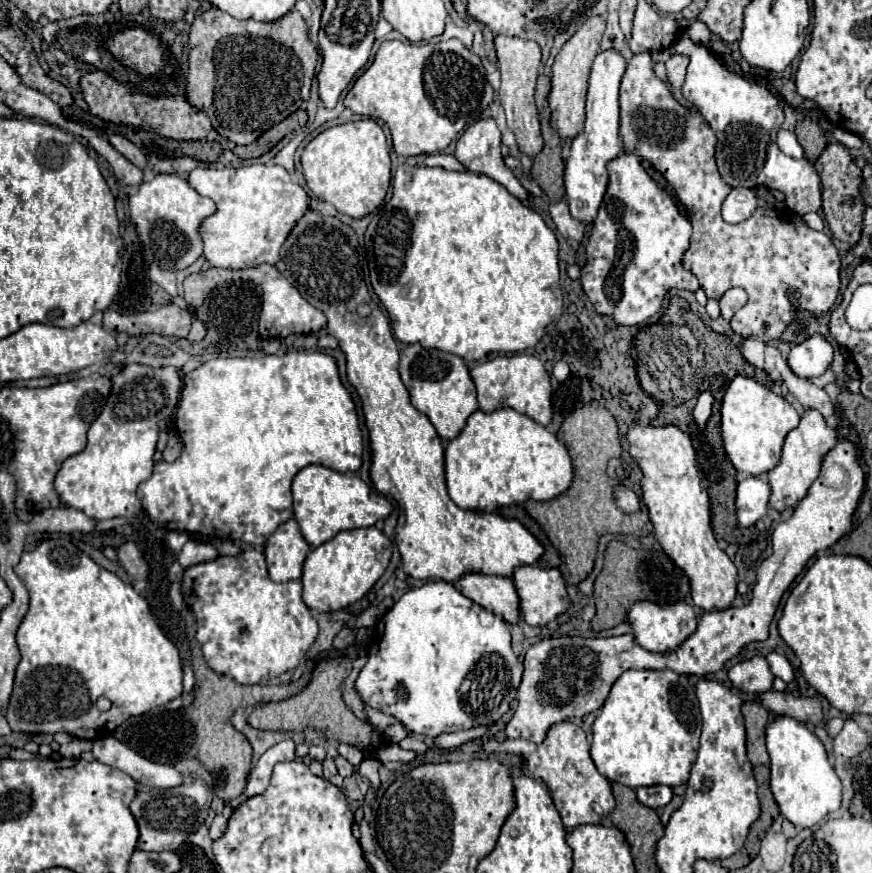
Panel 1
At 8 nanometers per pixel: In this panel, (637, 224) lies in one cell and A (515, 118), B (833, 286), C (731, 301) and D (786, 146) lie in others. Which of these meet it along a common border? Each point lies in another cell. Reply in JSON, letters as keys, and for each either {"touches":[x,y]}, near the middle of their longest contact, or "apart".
{"A":"apart","B":{"touches":[687,249]},"C":"apart","D":"apart"}

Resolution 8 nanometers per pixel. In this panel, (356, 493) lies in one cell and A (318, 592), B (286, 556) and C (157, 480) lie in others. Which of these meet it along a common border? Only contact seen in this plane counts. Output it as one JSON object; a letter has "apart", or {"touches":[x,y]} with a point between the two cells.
{"A":{"touches":[339,532]},"B":{"touches":[301,532]},"C":{"touches":[306,466]}}

